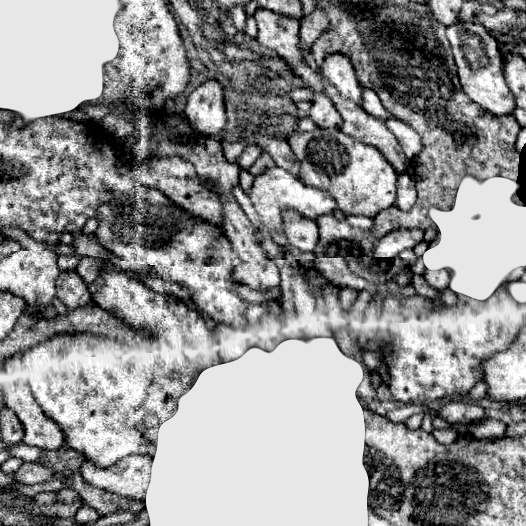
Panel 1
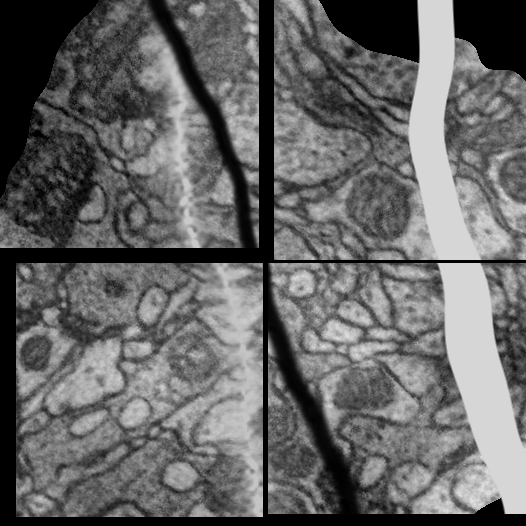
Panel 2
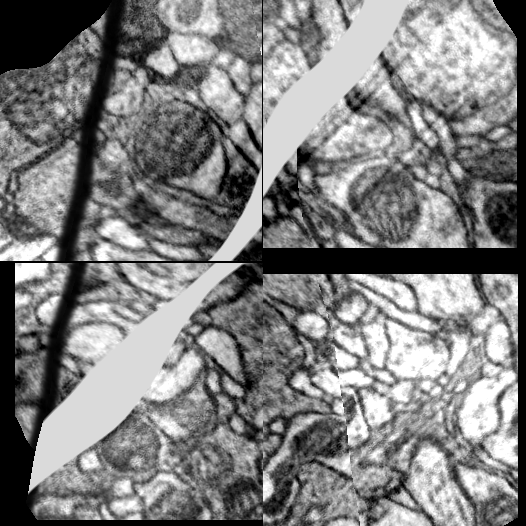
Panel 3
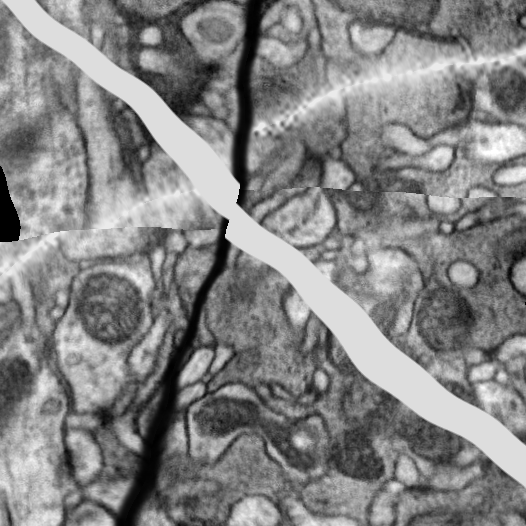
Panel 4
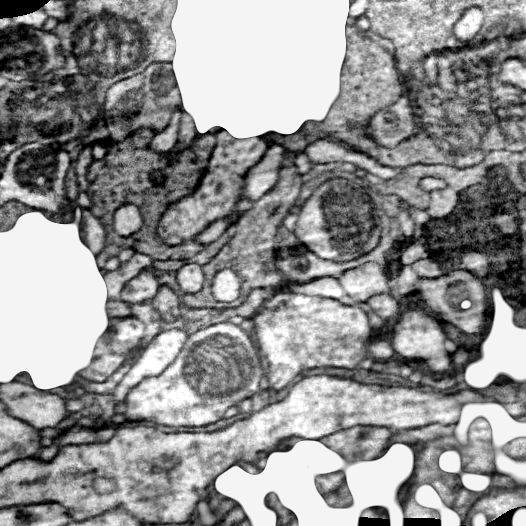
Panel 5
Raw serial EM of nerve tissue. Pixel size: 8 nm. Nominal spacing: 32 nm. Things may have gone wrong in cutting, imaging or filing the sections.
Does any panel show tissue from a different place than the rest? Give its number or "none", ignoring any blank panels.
1

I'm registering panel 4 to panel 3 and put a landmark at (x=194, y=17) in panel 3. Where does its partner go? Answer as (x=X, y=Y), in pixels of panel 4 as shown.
(x=213, y=39)

